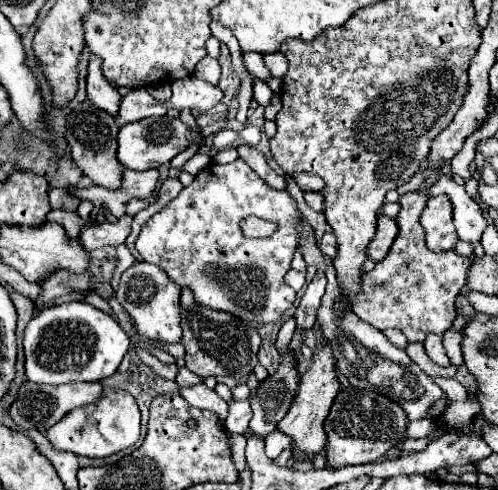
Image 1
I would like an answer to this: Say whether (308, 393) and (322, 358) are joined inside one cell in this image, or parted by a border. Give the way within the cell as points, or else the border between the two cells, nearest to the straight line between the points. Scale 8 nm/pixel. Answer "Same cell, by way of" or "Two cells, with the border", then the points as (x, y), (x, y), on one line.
Same cell, by way of (313, 376)

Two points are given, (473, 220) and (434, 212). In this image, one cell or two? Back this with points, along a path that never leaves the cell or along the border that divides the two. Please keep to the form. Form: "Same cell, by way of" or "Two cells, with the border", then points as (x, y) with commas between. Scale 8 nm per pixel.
Two cells, with the border (427, 199), (439, 195), (446, 195), (447, 199), (450, 199), (453, 208), (453, 223), (456, 232), (458, 233), (459, 239)

